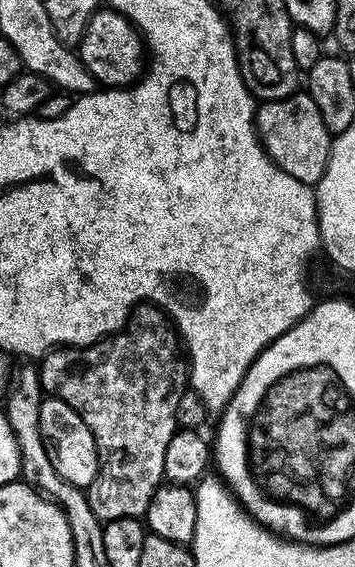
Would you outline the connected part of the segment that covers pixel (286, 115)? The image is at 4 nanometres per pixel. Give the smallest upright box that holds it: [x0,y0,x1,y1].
[256,91,334,187]

